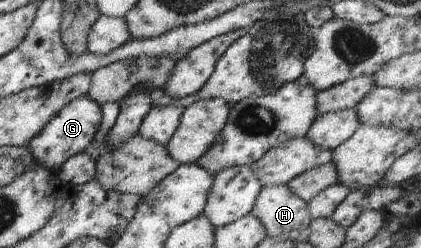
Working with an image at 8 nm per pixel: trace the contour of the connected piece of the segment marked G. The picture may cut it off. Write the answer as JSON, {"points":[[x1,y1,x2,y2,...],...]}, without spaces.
{"points":[[83,96,67,102,51,119,43,126,43,129,35,134,25,145,34,159,48,169,61,167,67,159,75,154,89,151,91,140,95,135,101,119,101,106,90,97]]}

